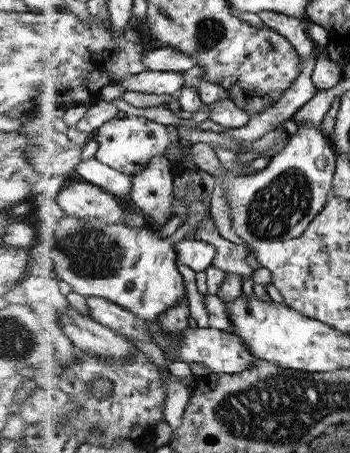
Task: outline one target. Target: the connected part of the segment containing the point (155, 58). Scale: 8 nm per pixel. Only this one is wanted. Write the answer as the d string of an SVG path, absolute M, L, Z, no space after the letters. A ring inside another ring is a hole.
M171 47L146 52L145 64L148 71L186 73L198 66L194 57Z

